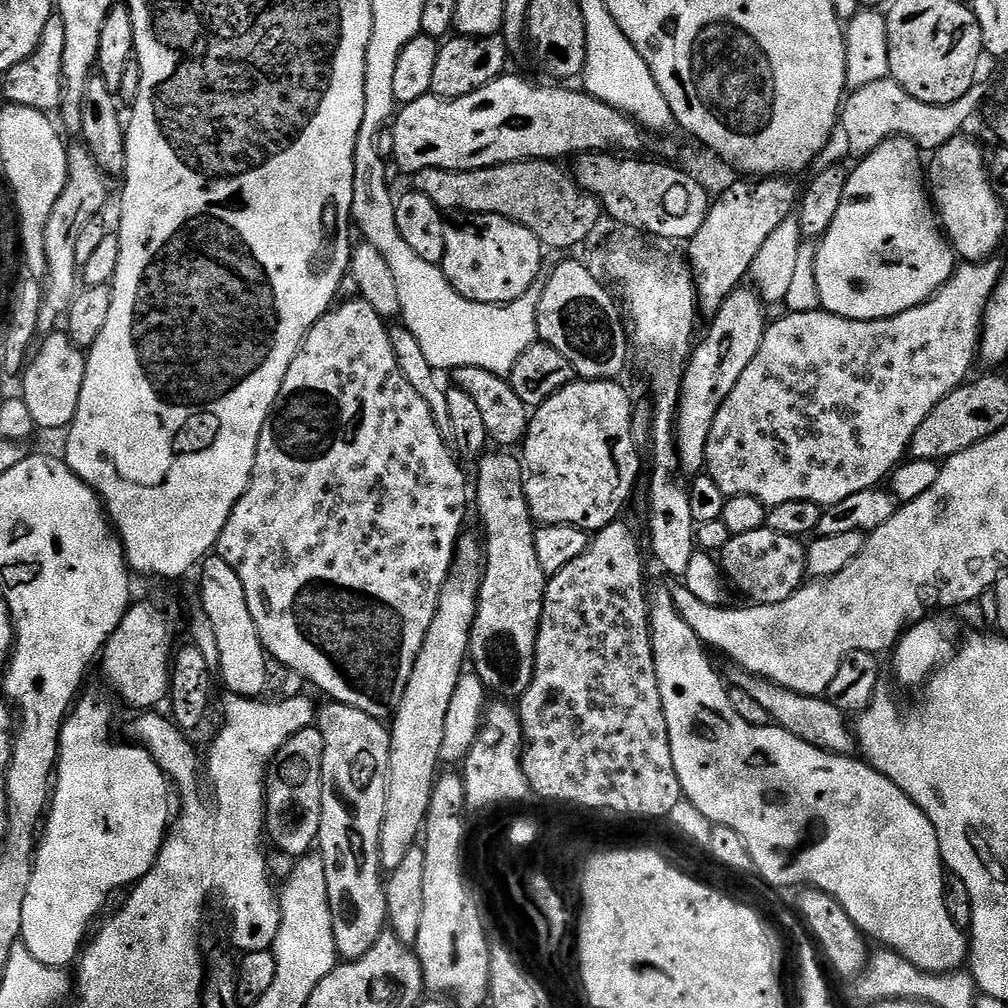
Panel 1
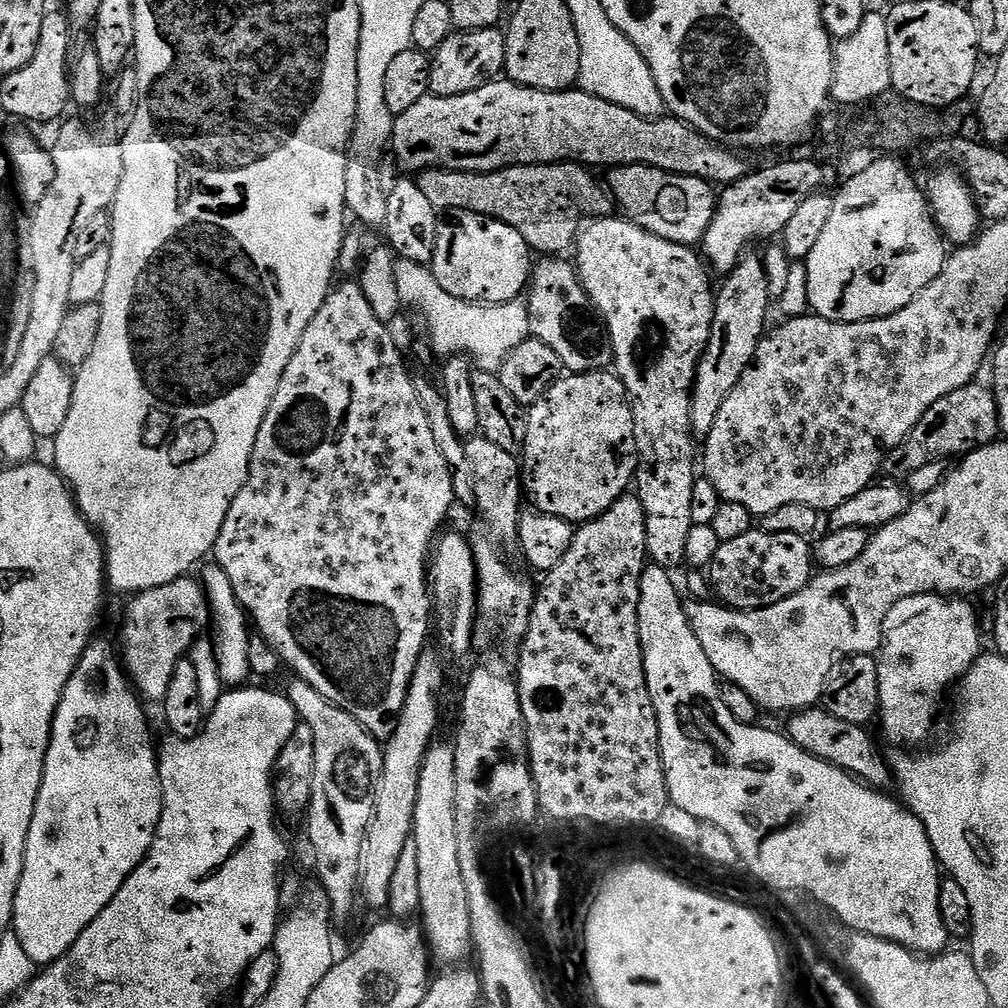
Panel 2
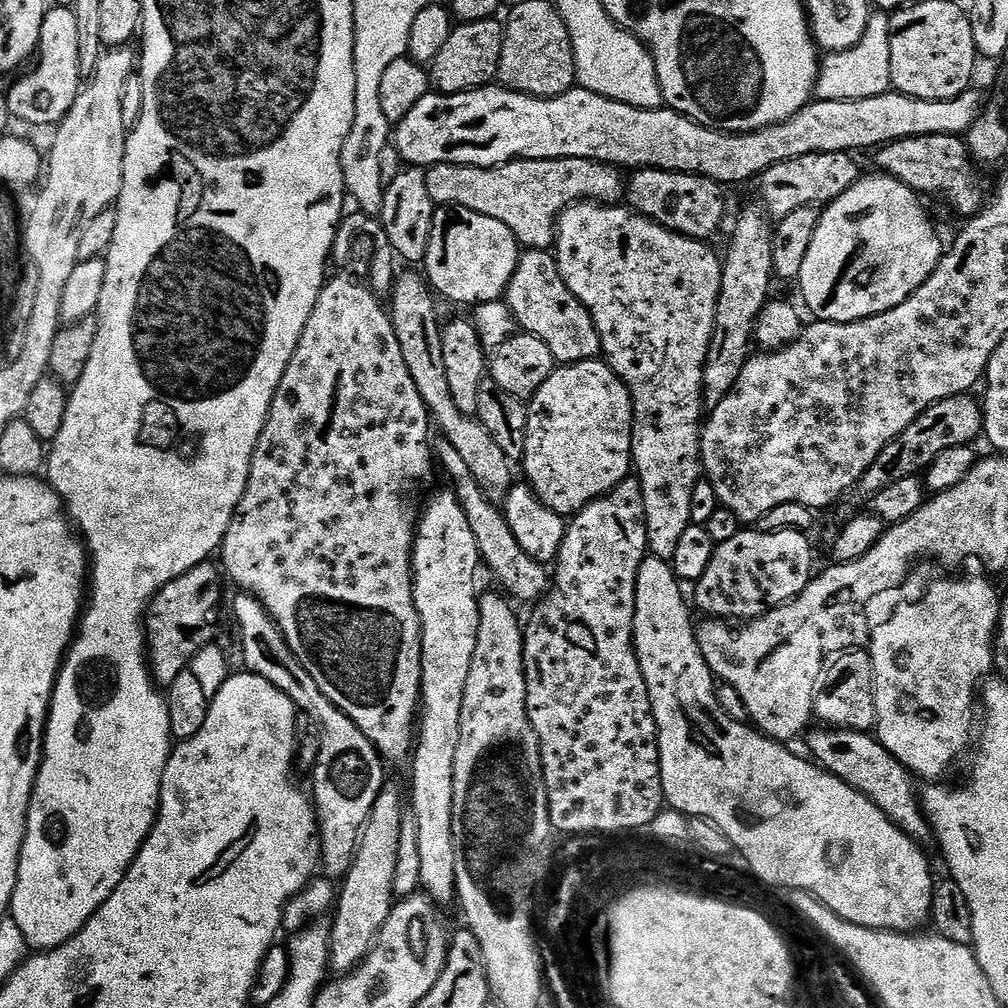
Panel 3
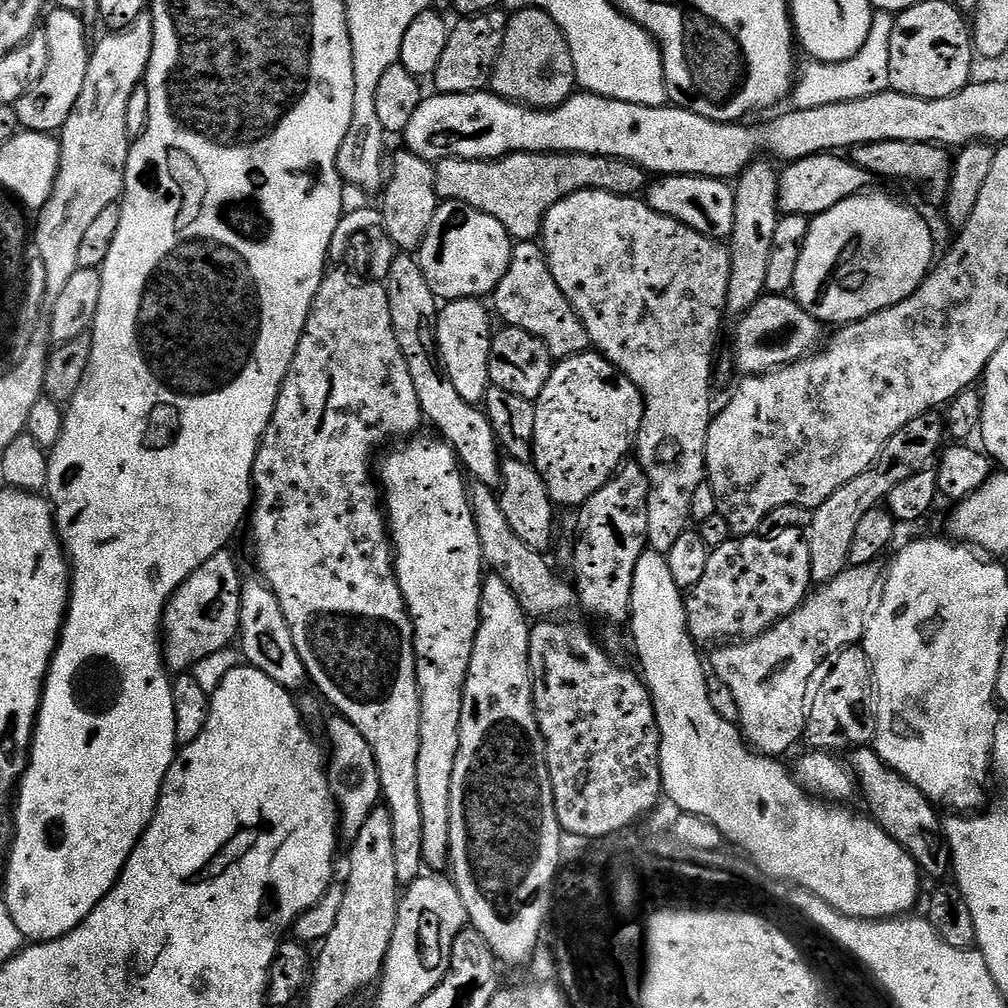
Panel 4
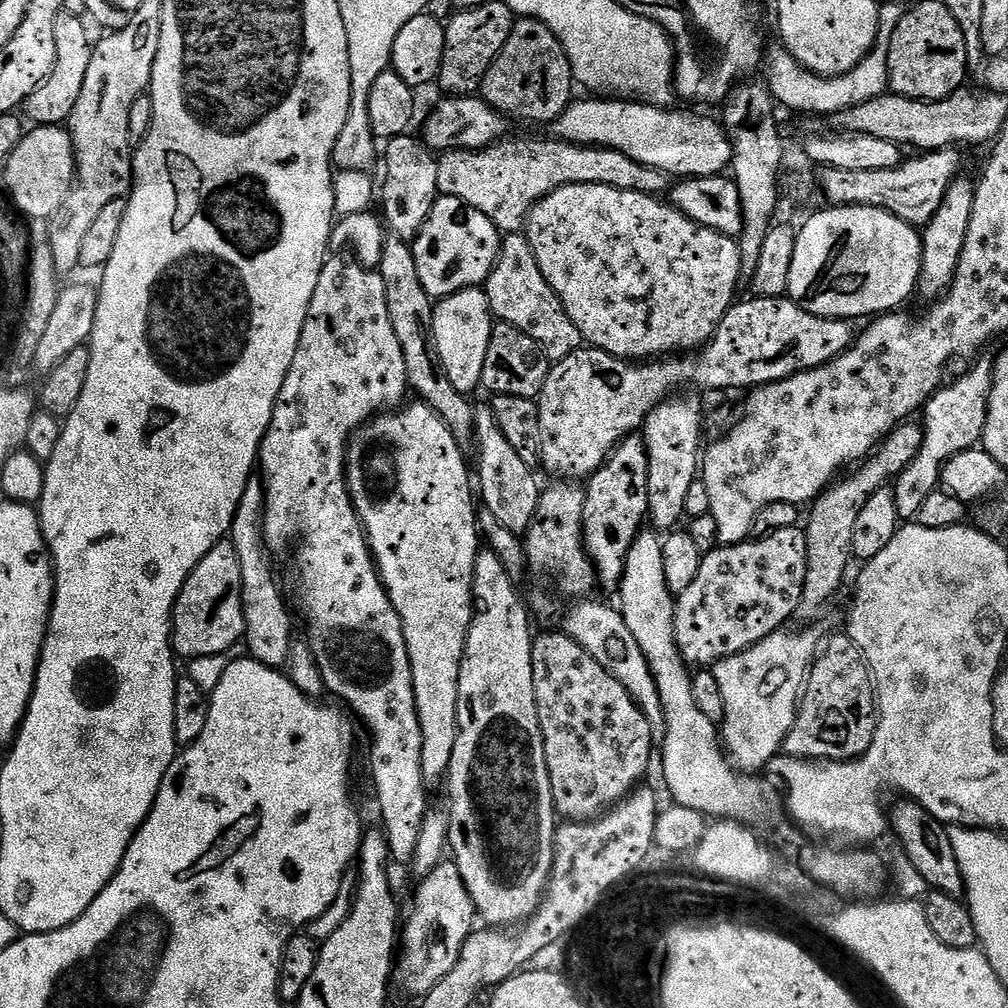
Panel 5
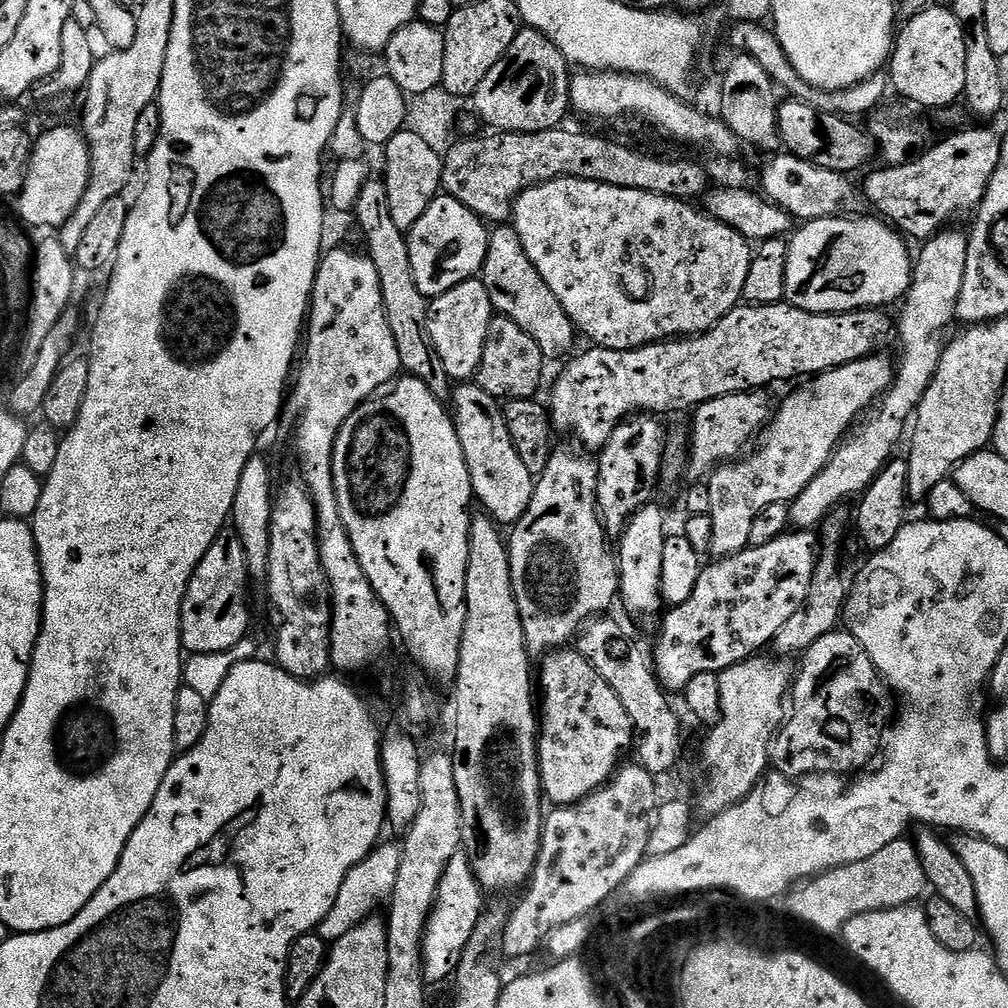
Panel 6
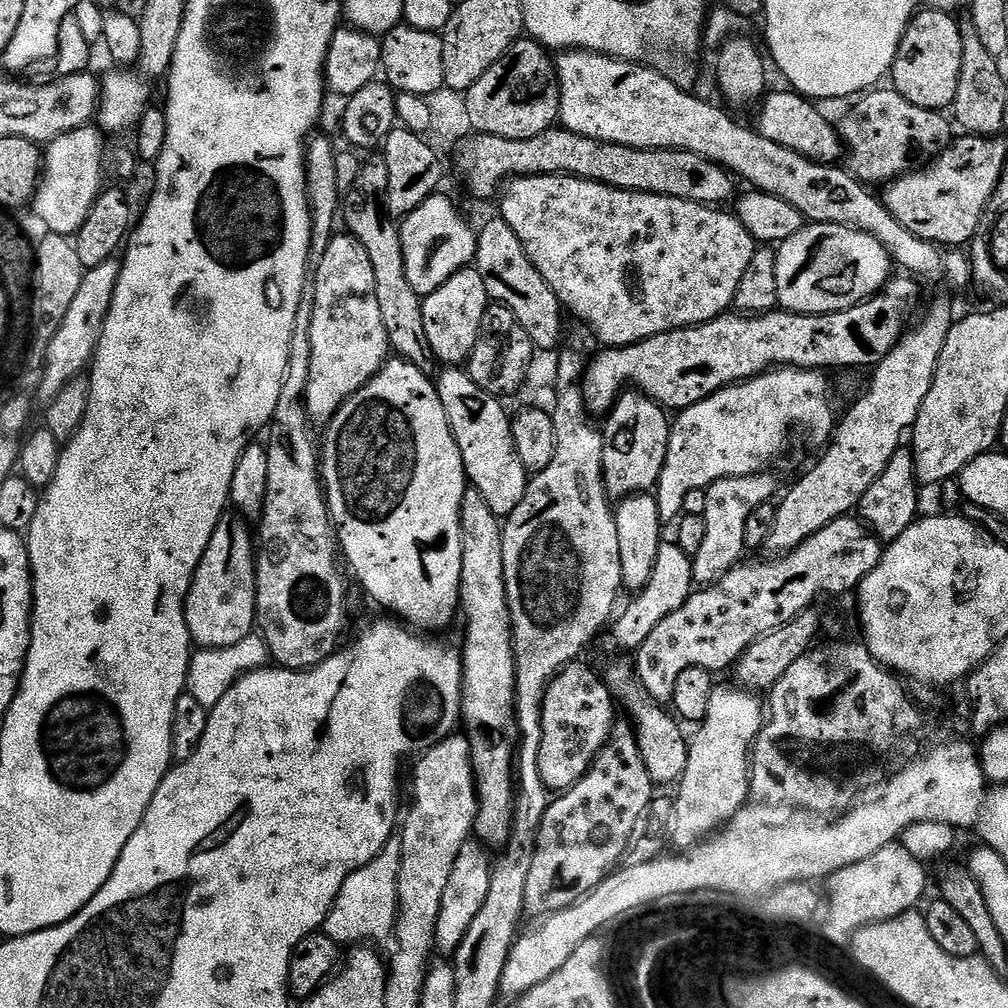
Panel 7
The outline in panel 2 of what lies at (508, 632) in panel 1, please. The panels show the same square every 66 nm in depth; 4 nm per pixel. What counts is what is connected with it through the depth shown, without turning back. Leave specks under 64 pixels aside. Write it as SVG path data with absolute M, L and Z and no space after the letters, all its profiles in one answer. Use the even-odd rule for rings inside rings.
M477 434L464 440L466 462L470 466L470 474L474 474L474 511L480 515L480 521L473 526L472 532L467 533L468 545L472 547L474 562L476 563L476 627L474 629L474 644L477 649L484 648L488 640L492 644L505 644L512 650L519 649L524 642L524 635L530 622L532 604L536 600L534 584L527 580L520 572L515 572L506 561L500 557L496 548L508 548L520 539L518 526L520 525L520 496L522 500L522 464L513 453L502 450L494 442L490 442L483 434Z

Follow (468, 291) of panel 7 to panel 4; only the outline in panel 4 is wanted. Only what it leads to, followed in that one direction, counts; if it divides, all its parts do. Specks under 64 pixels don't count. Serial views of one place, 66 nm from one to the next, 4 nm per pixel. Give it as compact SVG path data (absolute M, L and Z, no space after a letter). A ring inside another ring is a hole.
M480 298L447 301L436 313L436 345L440 351L444 373L450 378L450 382L454 382L454 390L458 390L459 396L477 406L483 405L492 383L490 378L490 346L494 335L492 320L494 321L494 316L489 305Z

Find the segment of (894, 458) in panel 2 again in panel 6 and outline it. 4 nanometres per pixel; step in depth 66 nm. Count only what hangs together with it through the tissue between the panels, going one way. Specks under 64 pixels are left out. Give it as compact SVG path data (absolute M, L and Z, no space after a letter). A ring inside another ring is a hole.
M837 510L824 519L818 529L818 551L814 574L810 578L810 590L806 594L806 602L786 621L786 626L778 630L772 639L771 647L776 648L775 655L780 658L799 657L808 651L822 634L837 631L844 614L844 601L848 599L849 585L846 576L840 573L840 543L844 540L844 531L850 528L850 516L844 510Z

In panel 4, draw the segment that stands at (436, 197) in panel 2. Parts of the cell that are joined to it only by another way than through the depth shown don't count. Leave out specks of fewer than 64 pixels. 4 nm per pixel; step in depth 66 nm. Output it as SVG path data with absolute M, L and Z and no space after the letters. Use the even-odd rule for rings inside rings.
M513 152L510 156L501 156L499 160L446 158L435 161L434 167L436 170L434 186L441 201L457 200L466 206L474 206L474 210L482 210L482 214L490 214L490 218L498 218L498 222L506 226L508 235L516 242L535 241L540 235L540 227L544 224L550 206L554 206L554 202L570 194L587 188L600 188L603 192L610 194L639 197L650 183L649 173L634 162L626 162L622 158L591 156L577 152Z

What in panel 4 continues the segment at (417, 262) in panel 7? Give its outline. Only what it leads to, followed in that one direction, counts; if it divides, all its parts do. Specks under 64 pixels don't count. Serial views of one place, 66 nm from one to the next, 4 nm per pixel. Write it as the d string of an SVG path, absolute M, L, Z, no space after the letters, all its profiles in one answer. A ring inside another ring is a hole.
M446 200L437 208L430 230L426 230L418 259L422 274L426 274L426 282L430 282L430 290L434 290L441 301L488 298L495 292L498 282L502 282L502 274L506 274L510 266L513 243L506 226L502 226L498 218L490 218L490 214L482 214L482 210L474 210L474 206L466 206L457 200Z

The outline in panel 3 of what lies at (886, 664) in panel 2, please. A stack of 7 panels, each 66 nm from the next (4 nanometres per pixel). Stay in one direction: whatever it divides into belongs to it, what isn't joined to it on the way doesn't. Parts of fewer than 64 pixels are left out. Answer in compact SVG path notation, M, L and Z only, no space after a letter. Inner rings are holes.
M964 576L961 580L936 580L924 592L921 600L916 600L913 604L904 604L885 624L880 624L871 629L870 651L872 654L872 665L874 666L874 690L876 691L876 726L874 735L898 762L902 762L913 777L924 782L936 782L952 768L952 763L974 744L974 732L972 727L978 724L978 689L982 682L989 679L994 668L994 637L1000 623L1000 602L1001 593L996 593L996 588L988 580L983 580L980 576Z

